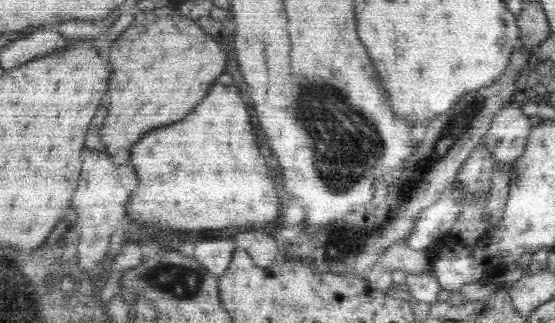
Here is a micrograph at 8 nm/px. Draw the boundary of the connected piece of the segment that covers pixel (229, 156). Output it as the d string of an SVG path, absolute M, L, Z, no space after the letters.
M214 83L208 95L186 115L182 121L168 127L156 129L131 149L132 165L138 171L140 183L144 183L142 203L138 203L138 193L128 201L130 219L140 223L152 223L162 229L226 229L240 227L248 223L272 221L280 213L280 195L274 189L272 169L266 165L266 159L258 147L258 135L252 127L248 105L244 103L236 87L226 87Z

